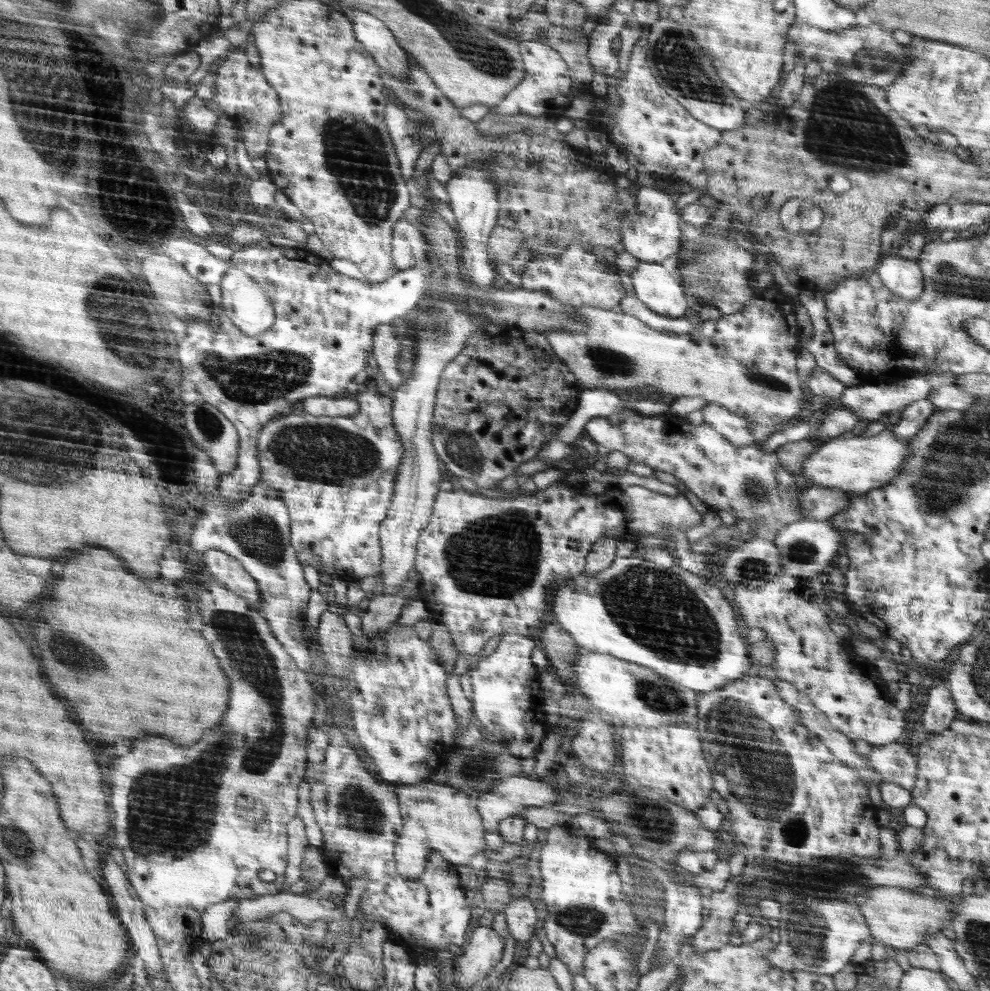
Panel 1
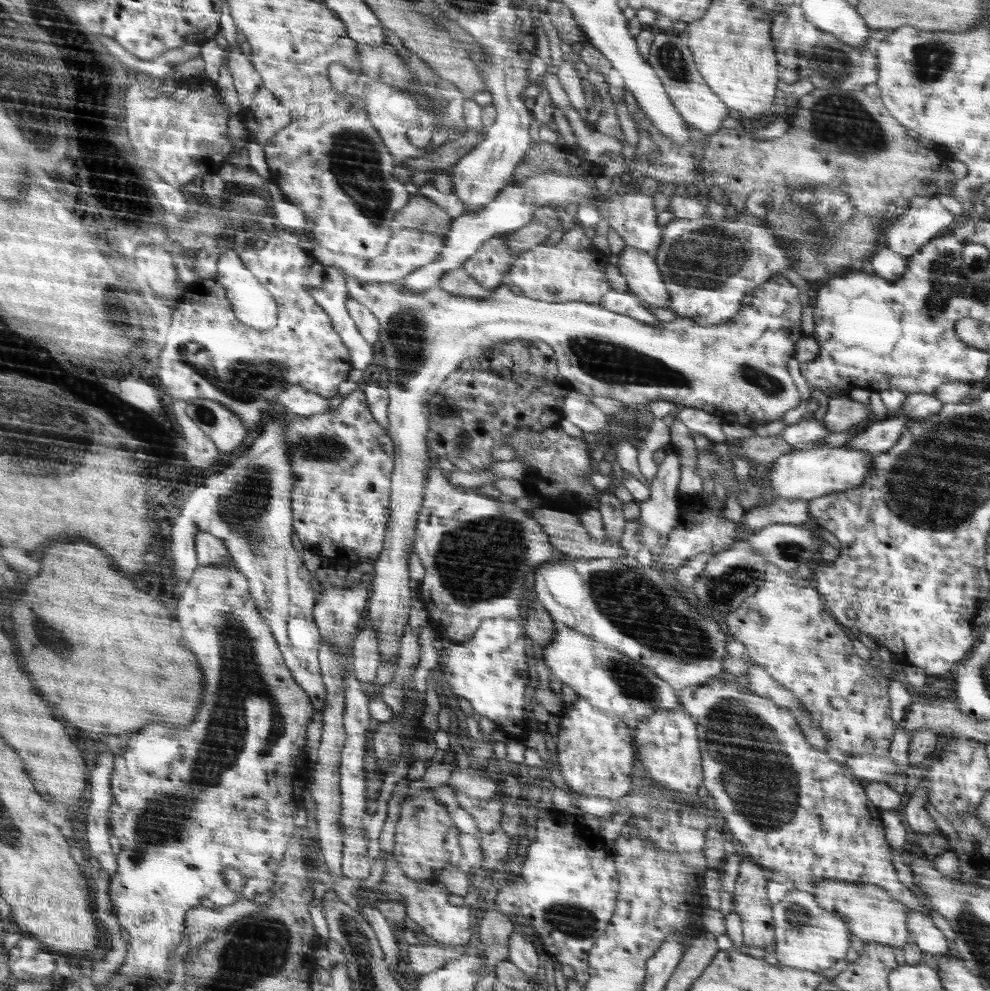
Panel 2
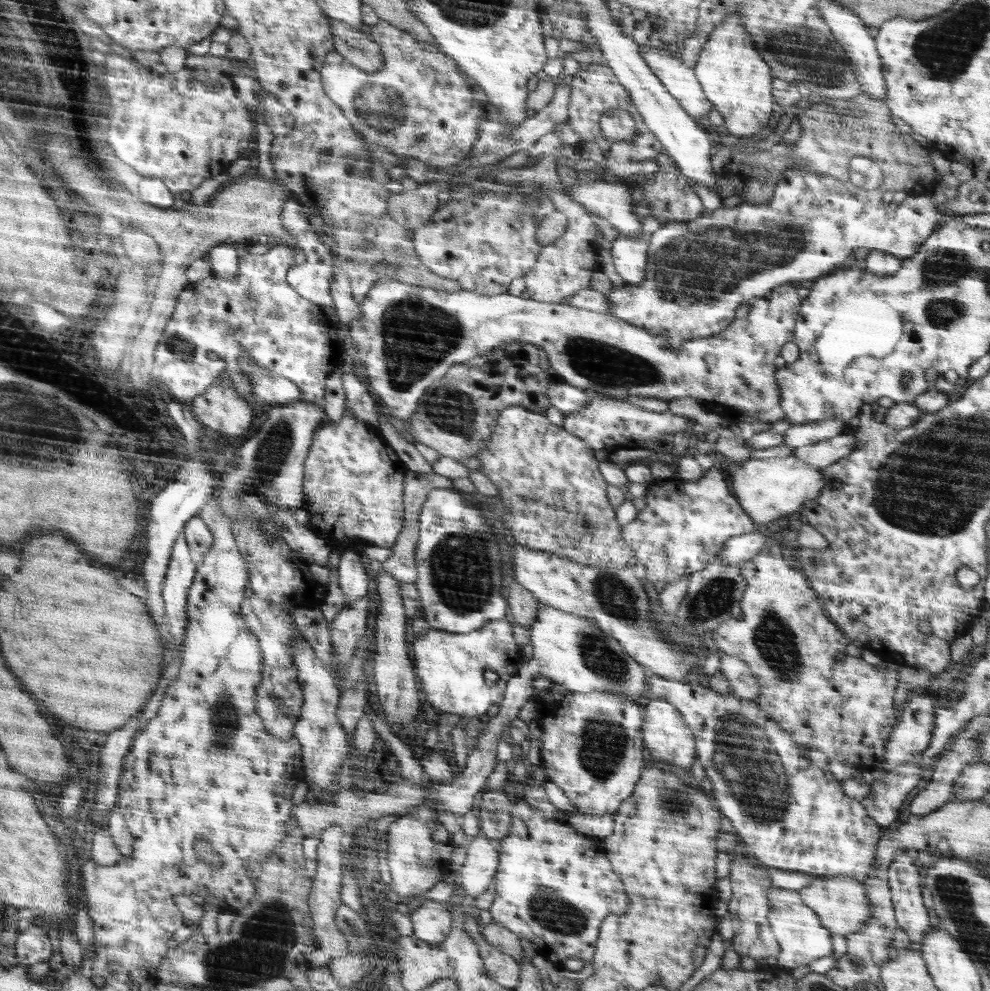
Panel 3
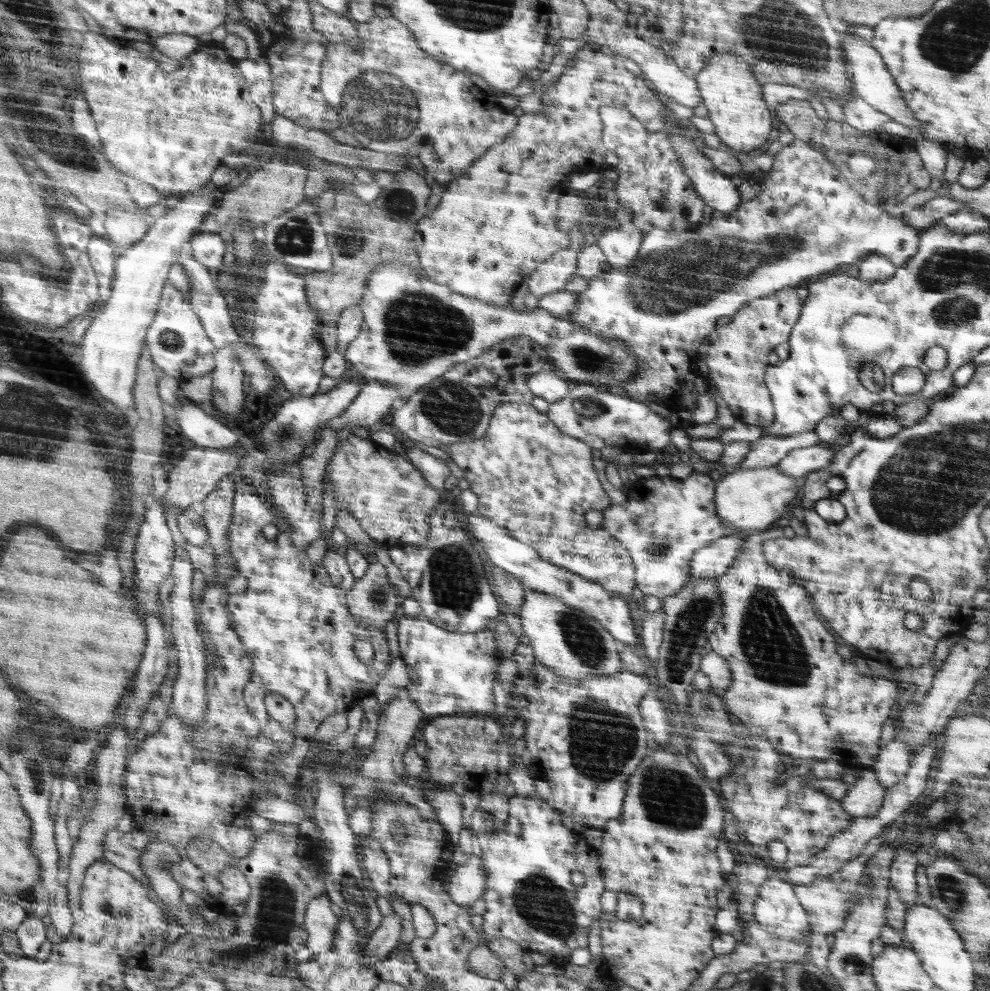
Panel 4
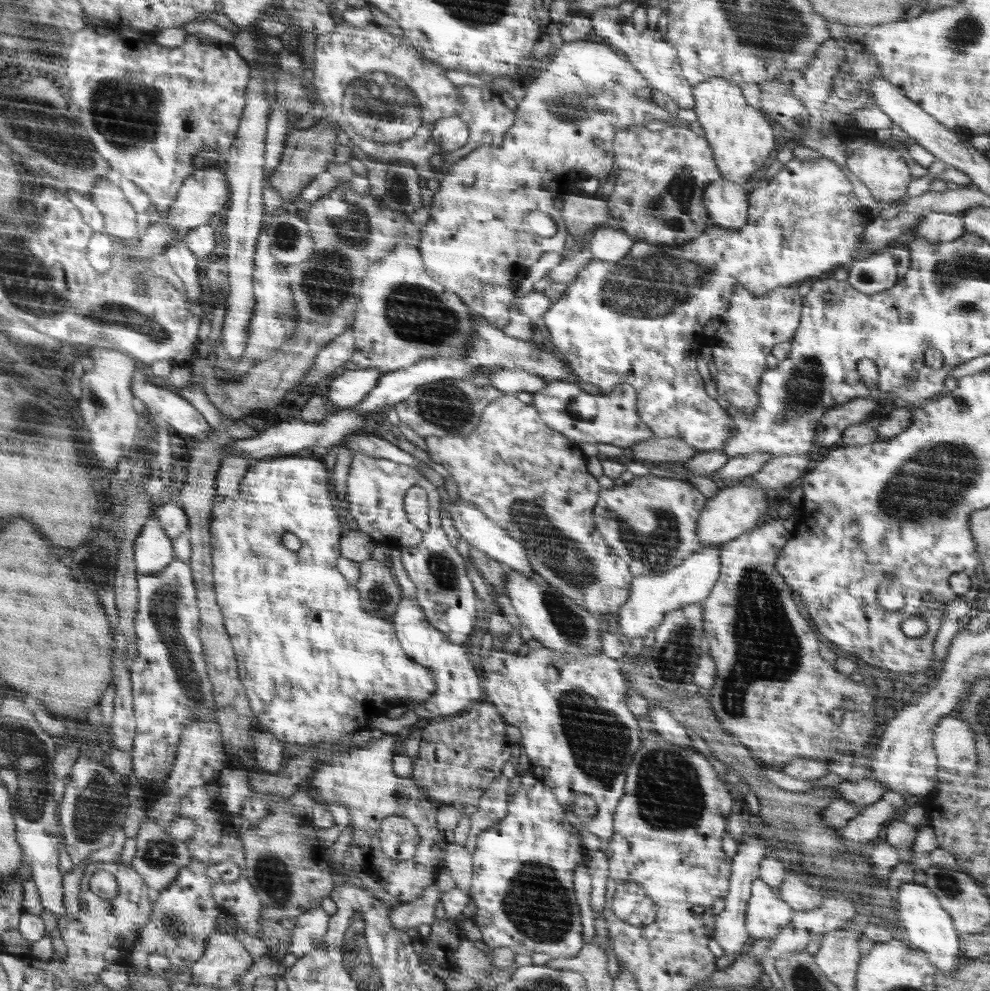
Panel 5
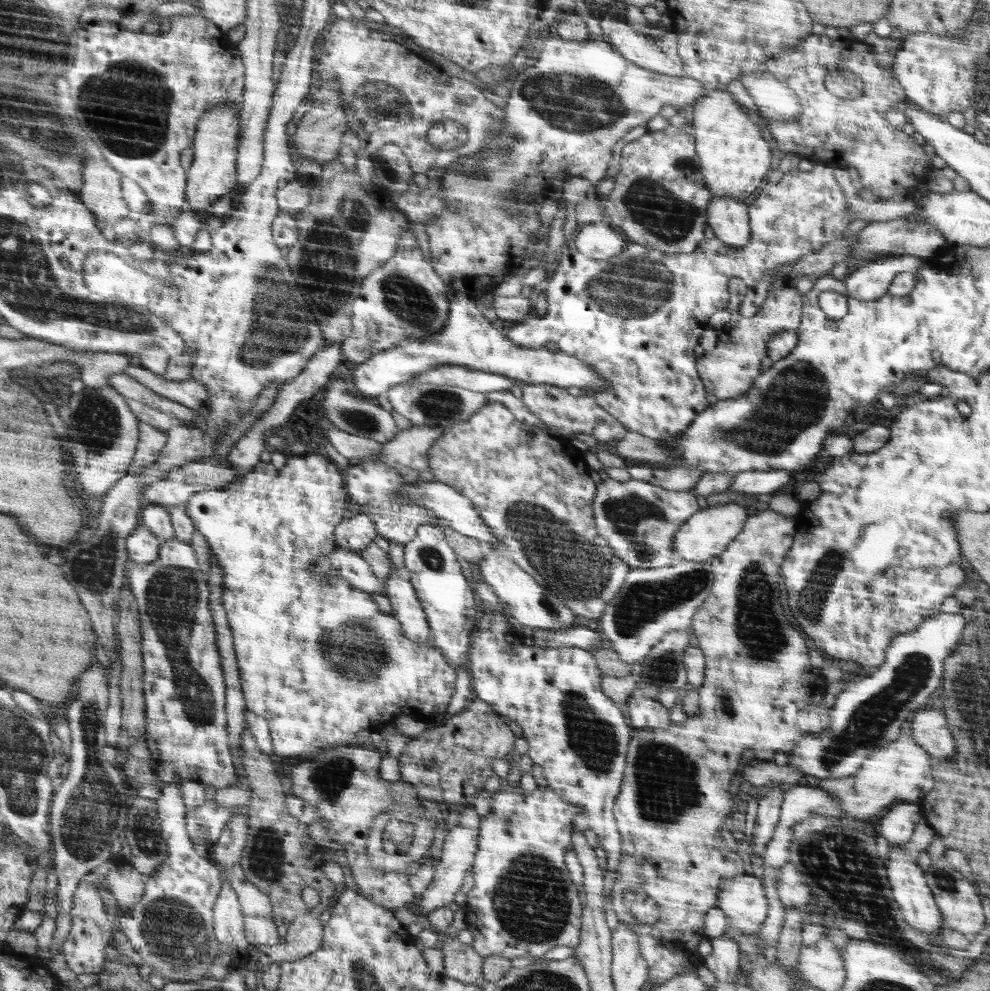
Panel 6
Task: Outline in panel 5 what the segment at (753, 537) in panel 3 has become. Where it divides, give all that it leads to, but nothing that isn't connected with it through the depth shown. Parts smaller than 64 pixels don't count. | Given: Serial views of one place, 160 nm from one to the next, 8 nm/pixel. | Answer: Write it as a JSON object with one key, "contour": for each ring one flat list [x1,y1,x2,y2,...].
{"contour":[[718,546,702,548,666,573,636,575,632,582,630,600,618,611,618,627,624,638,645,639,650,630,655,630,667,612,684,608,687,604,702,603,714,588,721,567]]}

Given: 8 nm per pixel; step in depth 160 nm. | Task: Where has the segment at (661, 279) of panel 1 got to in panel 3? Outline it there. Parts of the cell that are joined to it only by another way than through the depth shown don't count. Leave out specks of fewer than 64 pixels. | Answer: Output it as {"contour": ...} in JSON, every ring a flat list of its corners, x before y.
{"contour":[[651,216,642,217,639,235,618,235,615,240,606,244,611,252,616,272,626,283,646,281,650,238,661,226,661,222]]}

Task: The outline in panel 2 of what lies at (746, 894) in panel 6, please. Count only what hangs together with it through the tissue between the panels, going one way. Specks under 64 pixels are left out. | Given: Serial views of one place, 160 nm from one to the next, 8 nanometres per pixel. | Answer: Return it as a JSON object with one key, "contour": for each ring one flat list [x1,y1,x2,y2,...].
{"contour":[[793,889,778,904,772,905,775,942,772,947,779,965,802,970,828,970,846,956,850,948,851,929,848,920,838,913,824,911,815,895]]}

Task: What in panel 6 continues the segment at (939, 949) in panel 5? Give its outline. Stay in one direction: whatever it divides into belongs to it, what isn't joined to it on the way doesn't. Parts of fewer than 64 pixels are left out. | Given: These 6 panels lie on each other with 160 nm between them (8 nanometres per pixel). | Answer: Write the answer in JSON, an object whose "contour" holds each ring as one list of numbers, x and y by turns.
{"contour":[[891,845,888,852,887,876,893,897,900,908,900,914,904,922,912,928,923,932,930,940,940,934,941,924,943,924,944,914,940,911,939,904,936,903,934,892,927,886,926,873,921,870,917,860,912,860,906,856,896,845]]}

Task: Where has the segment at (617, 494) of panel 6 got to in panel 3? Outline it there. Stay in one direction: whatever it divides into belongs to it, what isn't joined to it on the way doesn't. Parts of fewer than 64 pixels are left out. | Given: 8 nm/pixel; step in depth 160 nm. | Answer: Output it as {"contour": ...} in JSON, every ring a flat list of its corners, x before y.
{"contour":[[718,468,704,471,698,480,652,479,645,493,646,508,623,526,623,539,644,565,645,579,653,586,672,584,706,569,728,540,752,532,756,524,730,493]]}

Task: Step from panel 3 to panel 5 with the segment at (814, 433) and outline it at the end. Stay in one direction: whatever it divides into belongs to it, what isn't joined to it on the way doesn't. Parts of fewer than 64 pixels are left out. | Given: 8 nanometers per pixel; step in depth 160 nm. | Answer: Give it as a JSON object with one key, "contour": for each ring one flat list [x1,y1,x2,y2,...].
{"contour":[[757,452,756,454,742,454,728,459,728,462,710,474,709,477,717,484,732,483,736,484,744,478,744,476,753,475,762,468,765,462,772,459,771,454,767,452]]}

